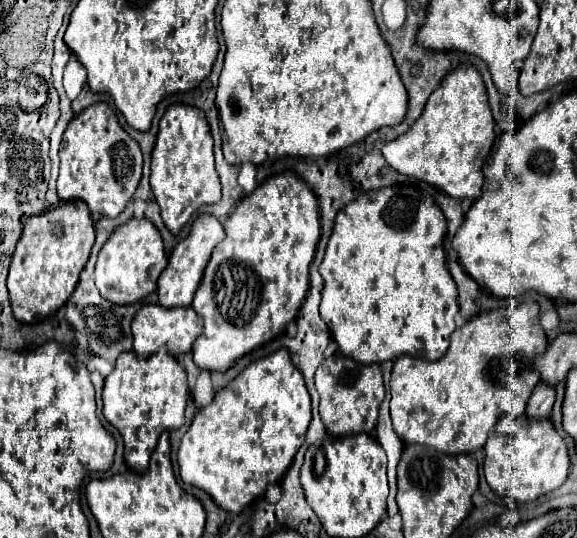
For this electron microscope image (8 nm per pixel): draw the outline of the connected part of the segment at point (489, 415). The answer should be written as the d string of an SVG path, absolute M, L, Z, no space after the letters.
M522 303L512 309L488 311L472 317L466 325L458 327L452 333L452 345L440 361L428 361L412 355L398 357L390 379L390 415L396 433L400 433L400 439L404 443L428 445L448 455L460 455L480 449L488 439L488 431L494 427L500 415L524 415L526 403L540 381L534 359L548 347L548 339L536 317L538 303Z

